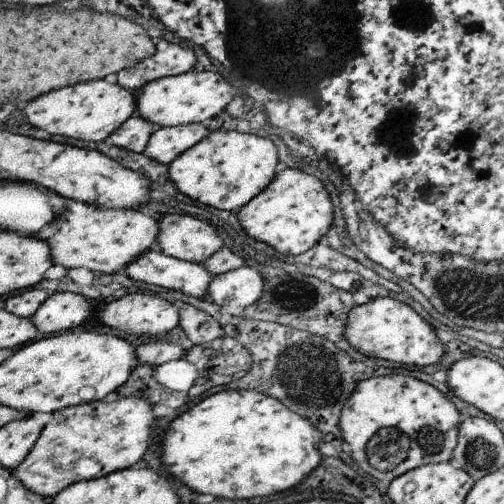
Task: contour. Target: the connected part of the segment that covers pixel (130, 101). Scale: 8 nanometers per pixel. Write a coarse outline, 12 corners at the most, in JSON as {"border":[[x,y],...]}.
{"border":[[92,80],[44,94],[26,121],[102,142],[137,112],[137,96]]}

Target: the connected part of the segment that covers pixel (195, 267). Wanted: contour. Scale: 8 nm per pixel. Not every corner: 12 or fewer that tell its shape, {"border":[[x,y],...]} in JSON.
{"border":[[148,249],[122,273],[166,290],[207,298],[202,263]]}

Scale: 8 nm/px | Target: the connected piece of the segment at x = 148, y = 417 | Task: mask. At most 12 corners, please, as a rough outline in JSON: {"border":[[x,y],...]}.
{"border":[[150,400],[53,414],[10,472],[52,498],[150,448]]}

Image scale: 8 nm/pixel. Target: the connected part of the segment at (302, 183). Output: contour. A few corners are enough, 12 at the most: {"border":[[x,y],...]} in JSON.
{"border":[[284,169],[237,217],[250,238],[299,255],[333,224],[322,182]]}

